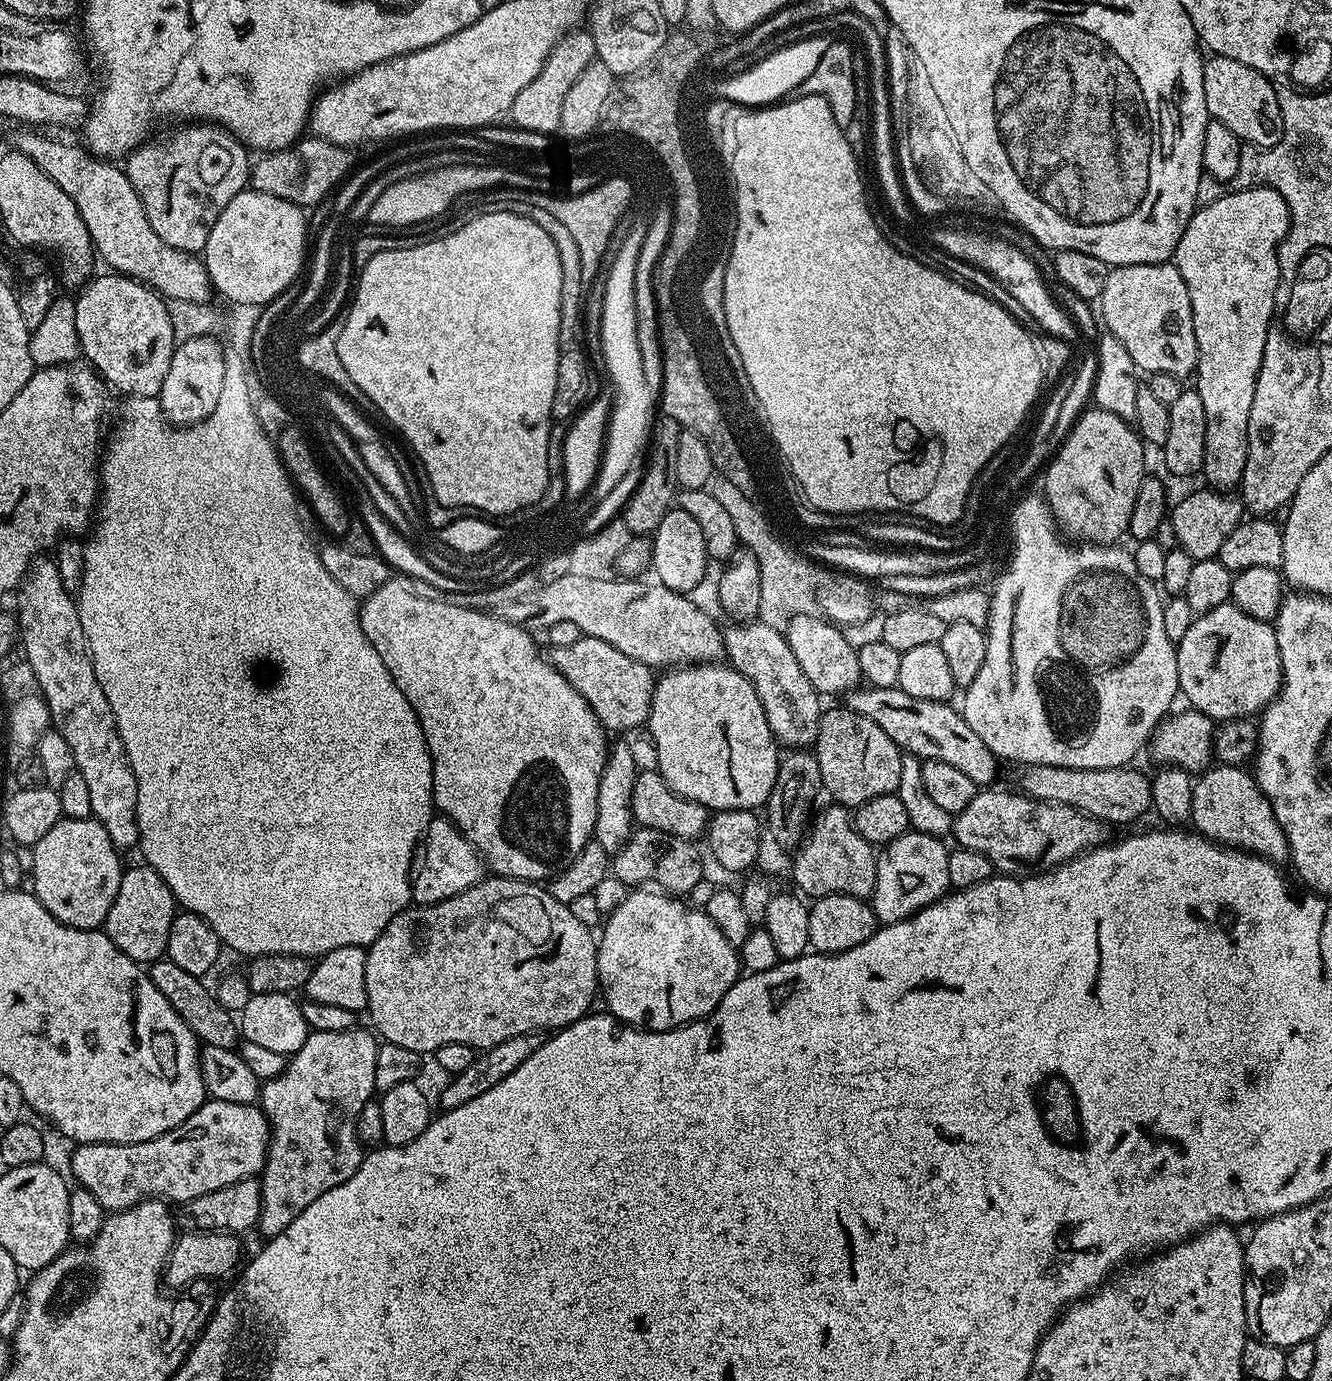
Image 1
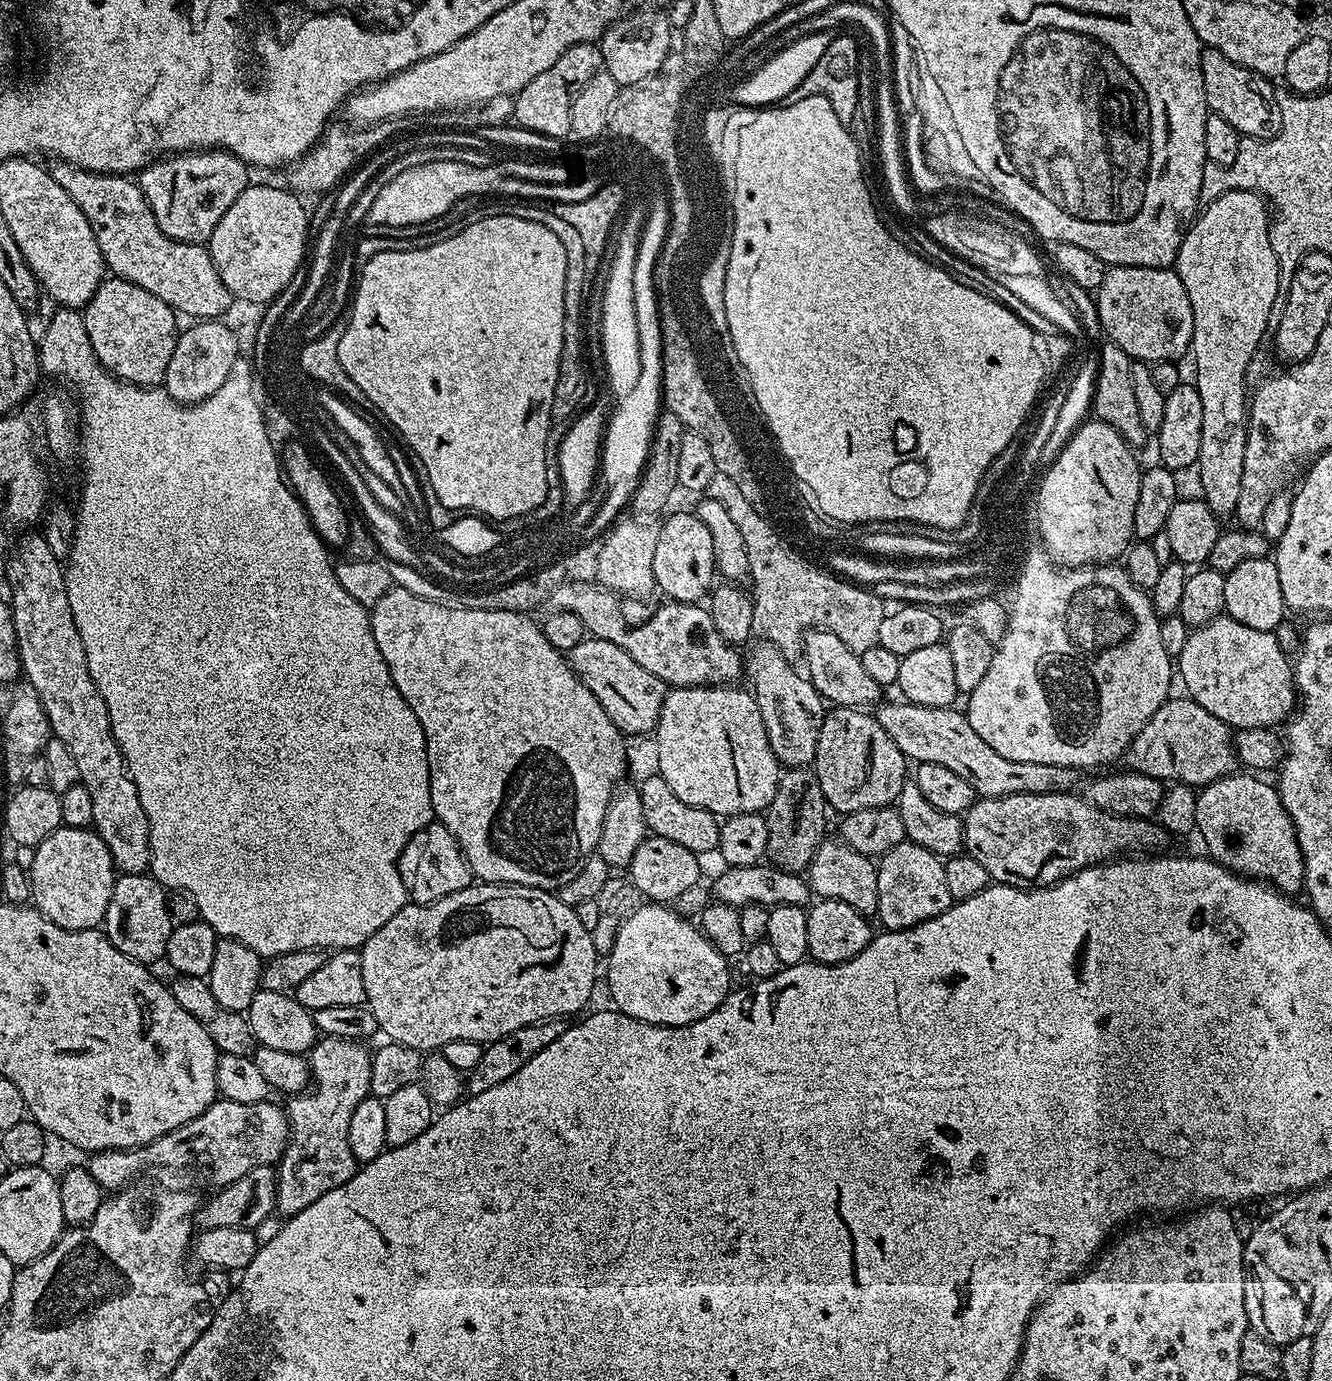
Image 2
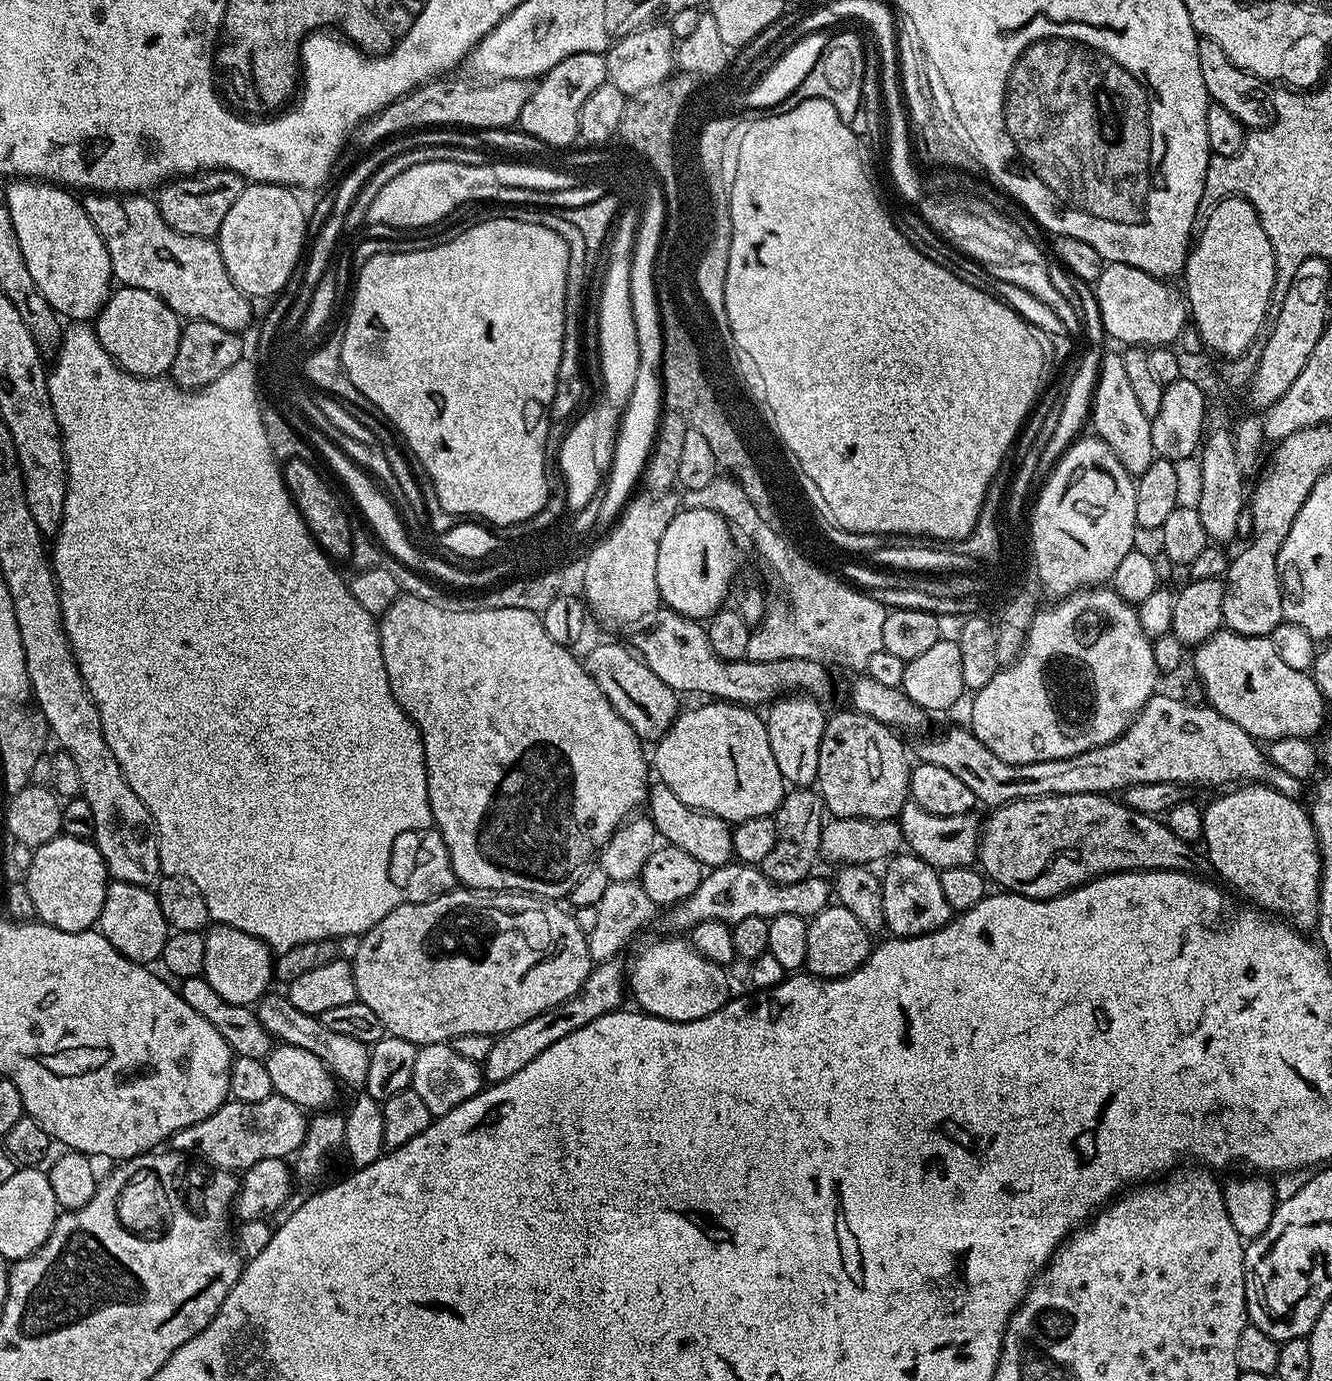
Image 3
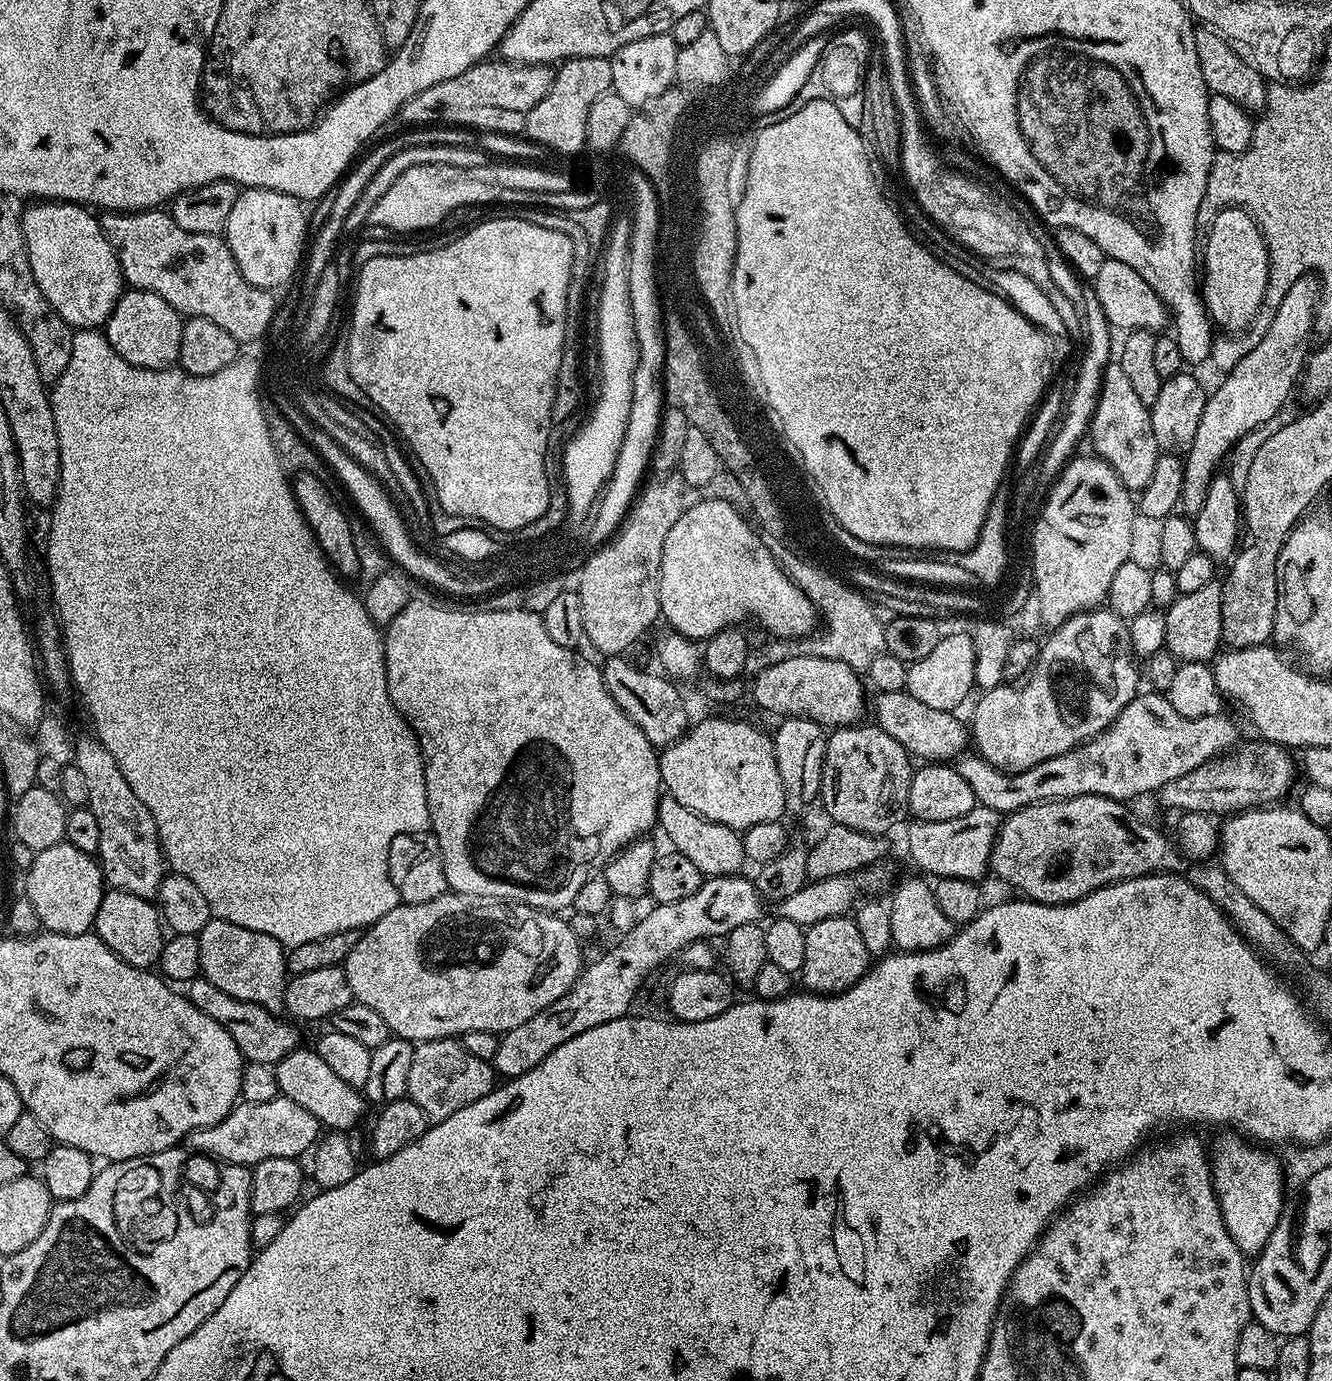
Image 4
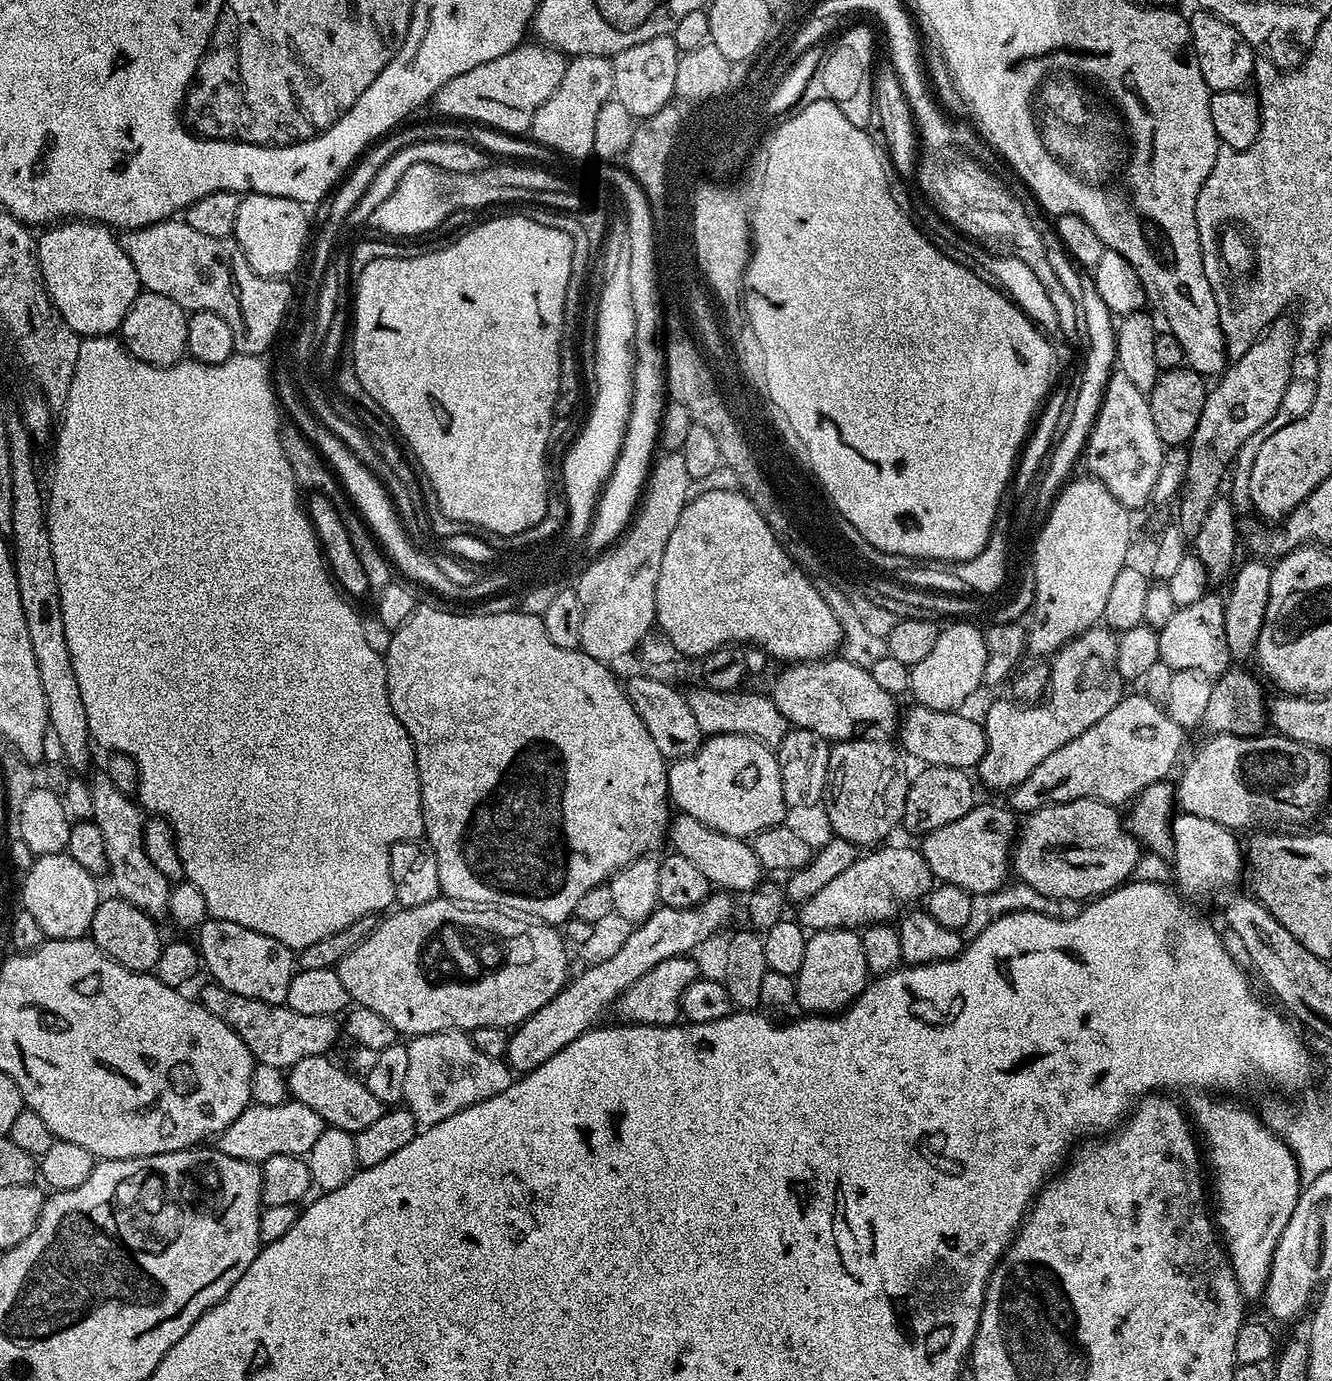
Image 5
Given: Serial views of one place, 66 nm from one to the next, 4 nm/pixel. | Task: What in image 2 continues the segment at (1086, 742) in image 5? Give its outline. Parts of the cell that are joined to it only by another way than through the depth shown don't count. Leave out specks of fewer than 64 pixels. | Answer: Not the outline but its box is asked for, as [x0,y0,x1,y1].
[874,697,1238,797]

